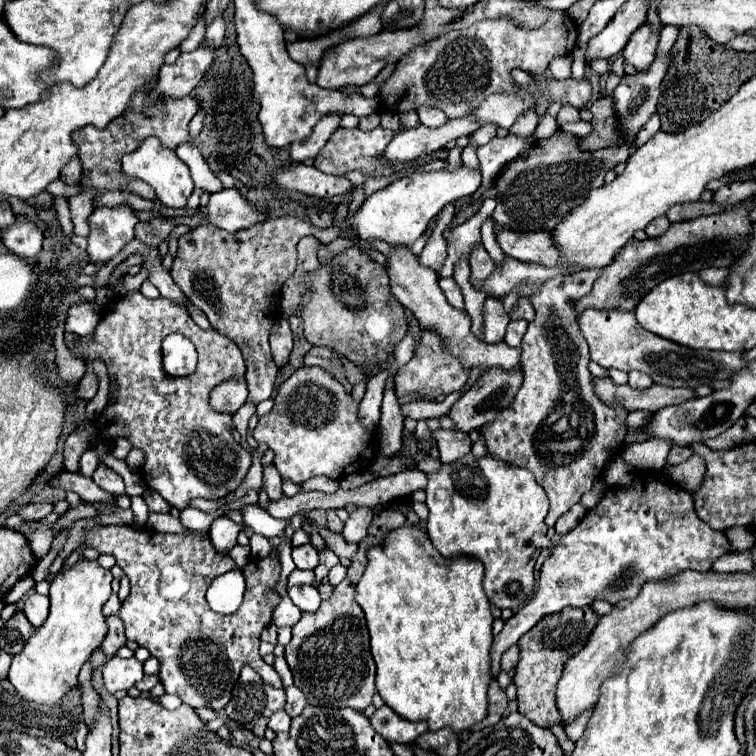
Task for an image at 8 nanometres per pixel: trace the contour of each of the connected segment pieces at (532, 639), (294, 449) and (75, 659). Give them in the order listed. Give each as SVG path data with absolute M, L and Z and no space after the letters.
M563 608L557 614L549 614L535 628L531 628L527 634L519 640L519 664L515 668L515 686L517 686L517 702L519 712L533 720L537 726L549 728L553 724L559 724L559 712L555 706L555 684L561 676L561 670L565 662L579 652L579 648L587 642L587 636L595 628L599 616L587 608Z
M303 366L279 386L275 406L267 416L259 418L253 438L275 452L273 464L281 478L297 484L313 476L339 480L347 474L347 466L351 466L351 474L363 472L375 460L375 456L361 456L369 448L371 432L361 428L357 410L359 404L353 402L351 394L321 366Z
M79 560L53 578L49 590L49 618L27 640L23 652L13 656L9 668L9 682L21 698L41 704L57 704L71 688L77 686L81 666L89 660L91 652L101 646L107 634L101 608L111 596L111 580L111 572L101 568L95 560Z

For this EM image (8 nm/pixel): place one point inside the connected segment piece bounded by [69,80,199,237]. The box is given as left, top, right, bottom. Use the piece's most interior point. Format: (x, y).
(100, 151)

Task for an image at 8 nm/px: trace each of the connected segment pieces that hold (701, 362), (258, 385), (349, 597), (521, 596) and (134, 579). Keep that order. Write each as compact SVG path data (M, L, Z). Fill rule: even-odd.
M585 310L579 318L579 328L589 344L591 360L603 368L615 368L623 372L639 370L653 378L655 384L663 386L683 386L683 388L699 388L703 384L711 384L713 380L731 378L735 372L745 368L749 362L745 360L745 352L725 352L725 350L691 350L679 346L671 340L649 334L639 326L633 312L597 312Z
M295 216L267 218L255 228L239 232L223 232L213 224L199 226L179 238L179 250L171 266L171 276L183 294L205 312L211 326L233 340L245 358L245 378L249 386L247 400L259 404L271 398L277 378L277 364L269 350L269 332L275 324L275 308L281 286L293 274L297 262L297 242L312 234L321 243L328 244L341 236L341 230L332 234L329 228L317 229Z
M377 506L375 518L369 526L369 536L359 542L359 550L351 558L345 580L333 588L333 596L321 602L319 610L313 614L303 614L293 626L293 638L285 648L287 664L293 672L295 686L303 690L309 704L331 706L331 708L355 708L365 710L375 694L375 662L369 650L369 632L365 626L365 616L361 606L355 602L355 584L359 582L363 568L367 564L365 548L381 542L381 538L405 522L401 510Z
M473 452L441 470L427 474L427 534L433 546L445 556L471 554L485 566L485 594L497 608L517 610L529 598L535 584L535 552L549 548L547 540L547 508L549 500L527 468L505 464L485 454L477 458Z
M103 526L99 532L93 532L87 538L87 546L95 548L99 554L111 554L117 558L119 568L125 572L125 576L131 582L131 594L123 600L119 616L125 624L125 636L127 640L137 642L139 646L147 648L151 656L155 656L161 664L159 678L165 682L167 694L177 694L185 704L193 708L211 708L211 710L223 710L231 698L231 688L235 686L239 672L245 664L253 666L255 672L273 688L283 688L283 682L273 666L265 664L259 654L259 634L261 630L271 622L273 606L265 600L265 590L275 588L279 580L279 564L271 562L271 558L251 558L245 566L243 576L247 582L243 604L235 614L223 616L209 608L205 600L205 590L209 588L211 580L235 570L235 562L227 554L215 552L209 540L205 538L193 538L185 534L161 534L153 530L131 530L127 526Z

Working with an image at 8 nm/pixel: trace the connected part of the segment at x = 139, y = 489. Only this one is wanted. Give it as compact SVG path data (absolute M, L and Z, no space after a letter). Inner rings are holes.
M106 453L102 462L123 478L128 496L141 496L145 492L146 486L141 476L132 472L124 460L116 459L111 453Z

